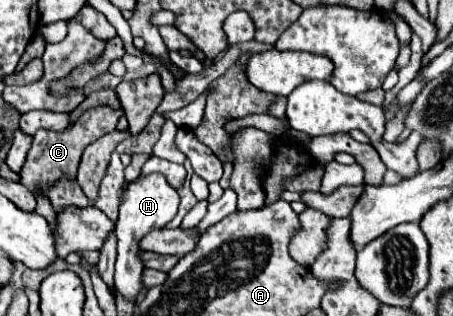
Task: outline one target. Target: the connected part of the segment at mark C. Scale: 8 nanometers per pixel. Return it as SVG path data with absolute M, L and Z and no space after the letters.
M97 106L97 108L89 108L87 112L83 112L77 122L73 124L73 128L65 130L65 132L51 132L51 130L39 130L37 136L33 136L33 144L29 148L27 154L27 162L23 166L23 170L19 172L19 182L29 188L31 192L43 192L47 194L47 188L53 186L57 180L61 180L63 176L67 178L75 178L77 176L77 166L81 160L83 150L95 142L97 138L105 136L107 132L113 132L119 118L123 116L123 110L113 110L109 106Z

